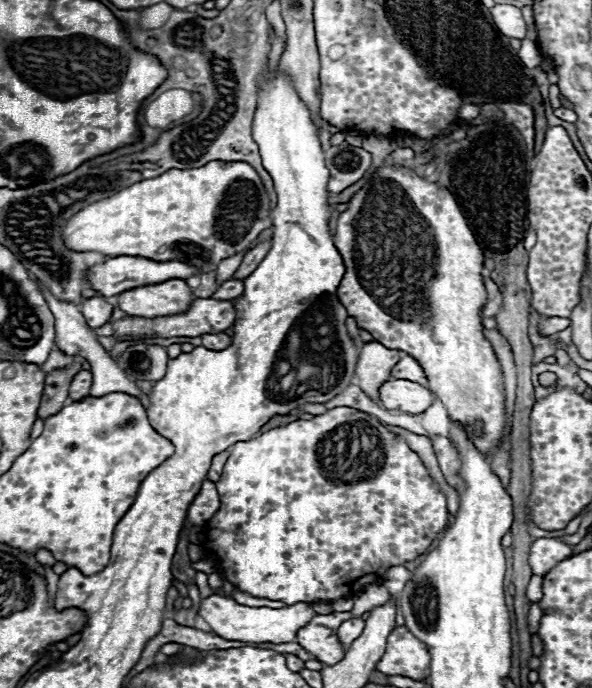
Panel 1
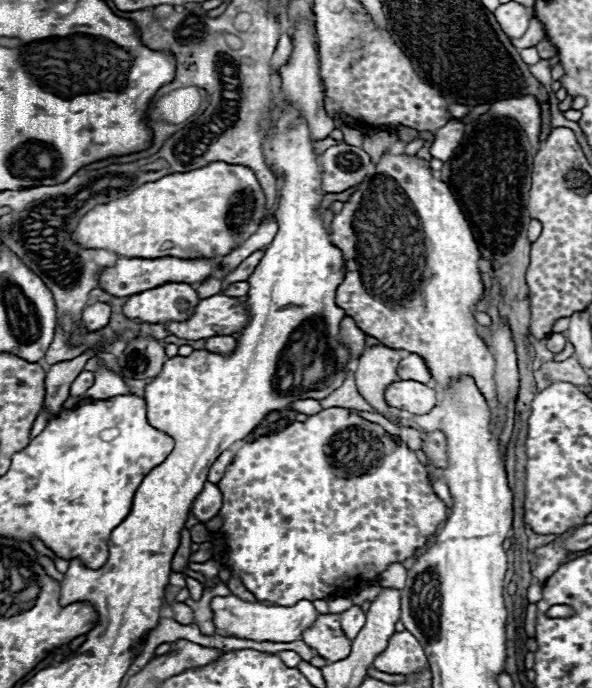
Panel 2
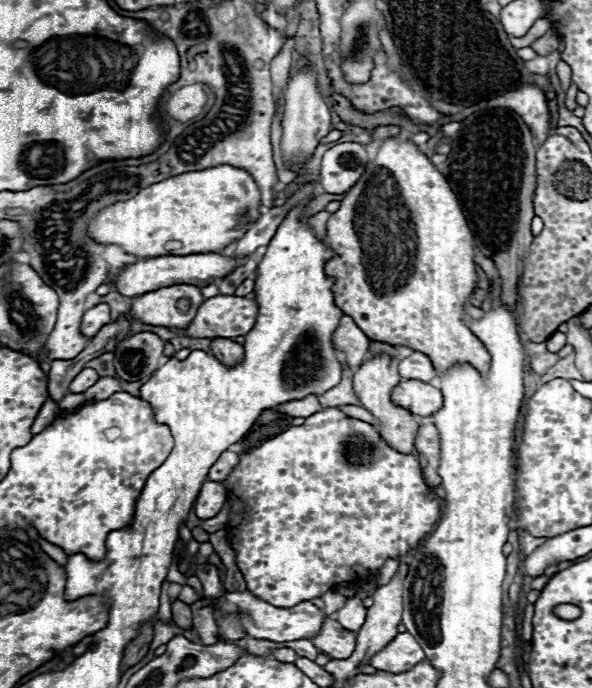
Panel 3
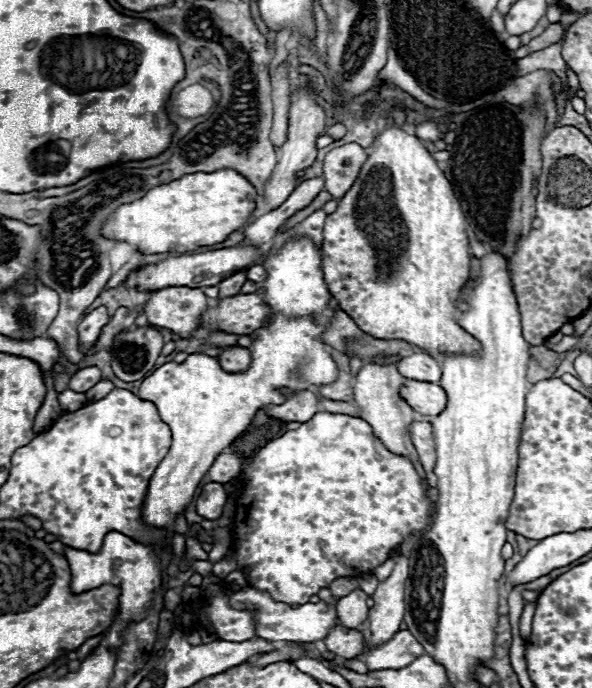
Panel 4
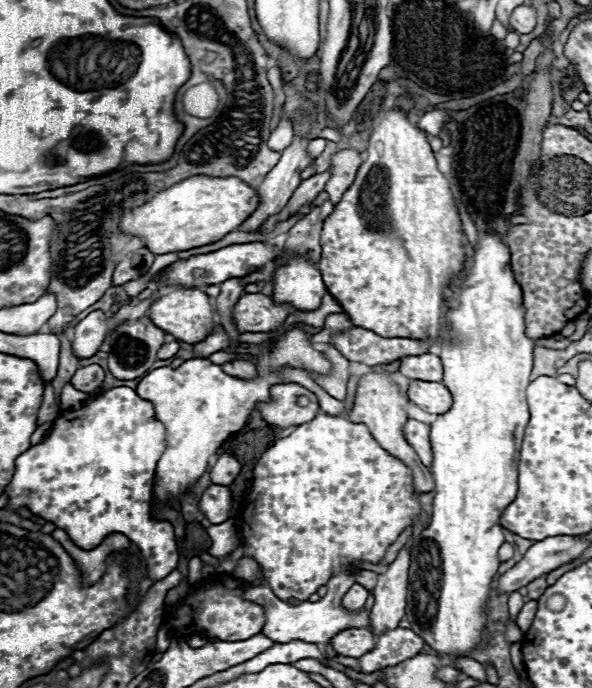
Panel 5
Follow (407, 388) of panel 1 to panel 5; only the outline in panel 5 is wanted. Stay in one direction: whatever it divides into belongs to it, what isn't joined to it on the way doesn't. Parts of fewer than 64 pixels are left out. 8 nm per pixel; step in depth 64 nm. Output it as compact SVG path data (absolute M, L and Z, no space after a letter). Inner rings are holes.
M412 380L406 394L410 402L428 414L444 414L452 406L452 396L442 382Z

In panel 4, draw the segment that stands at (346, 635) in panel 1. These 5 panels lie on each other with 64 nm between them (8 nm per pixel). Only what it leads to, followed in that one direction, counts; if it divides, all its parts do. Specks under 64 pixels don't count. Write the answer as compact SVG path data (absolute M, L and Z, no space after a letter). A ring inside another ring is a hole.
M354 590L348 596L340 598L336 604L336 616L340 618L340 624L346 628L360 628L360 624L366 620L368 606L366 606L366 594L362 590Z

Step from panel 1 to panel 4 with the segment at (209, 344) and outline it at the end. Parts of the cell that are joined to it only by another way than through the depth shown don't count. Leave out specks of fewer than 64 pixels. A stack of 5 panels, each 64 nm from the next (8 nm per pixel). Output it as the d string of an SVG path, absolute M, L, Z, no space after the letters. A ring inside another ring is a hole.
M226 346L220 350L218 360L226 372L244 372L250 364L250 352L248 352L248 348Z

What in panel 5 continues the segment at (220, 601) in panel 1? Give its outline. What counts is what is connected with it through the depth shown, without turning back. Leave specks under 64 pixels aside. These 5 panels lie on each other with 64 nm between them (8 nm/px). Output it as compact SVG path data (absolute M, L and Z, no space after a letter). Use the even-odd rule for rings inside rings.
M338 572L328 582L328 594L324 598L320 598L318 602L284 602L284 600L276 598L270 588L264 588L264 586L248 588L244 592L244 598L254 604L260 604L264 608L266 622L262 626L262 634L268 636L270 640L280 642L280 644L284 640L304 640L304 642L312 642L312 644L328 644L330 638L344 628L368 628L368 610L350 614L350 612L344 612L344 608L340 608L342 596L348 592L348 588L354 582L356 582L354 574Z

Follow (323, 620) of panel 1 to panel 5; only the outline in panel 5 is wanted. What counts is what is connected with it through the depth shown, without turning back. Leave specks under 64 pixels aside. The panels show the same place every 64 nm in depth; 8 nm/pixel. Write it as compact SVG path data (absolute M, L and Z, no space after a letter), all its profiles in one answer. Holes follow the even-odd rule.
M348 628L348 630L338 632L330 640L330 644L336 650L336 654L340 654L340 656L360 658L376 646L376 640L374 640L372 632L368 632L364 628Z

